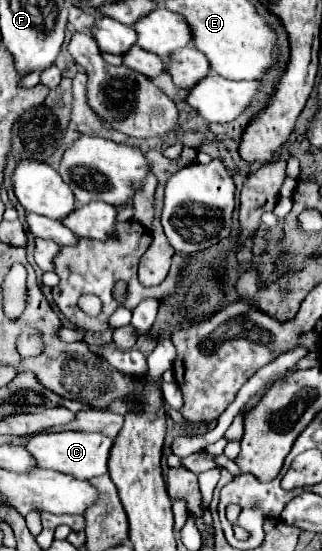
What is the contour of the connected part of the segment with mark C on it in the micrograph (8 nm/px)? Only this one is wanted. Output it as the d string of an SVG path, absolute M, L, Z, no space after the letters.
M43 432L29 440L27 450L37 458L39 468L57 470L63 474L77 474L77 478L95 478L109 472L107 460L113 448L113 440L103 434L89 432Z

